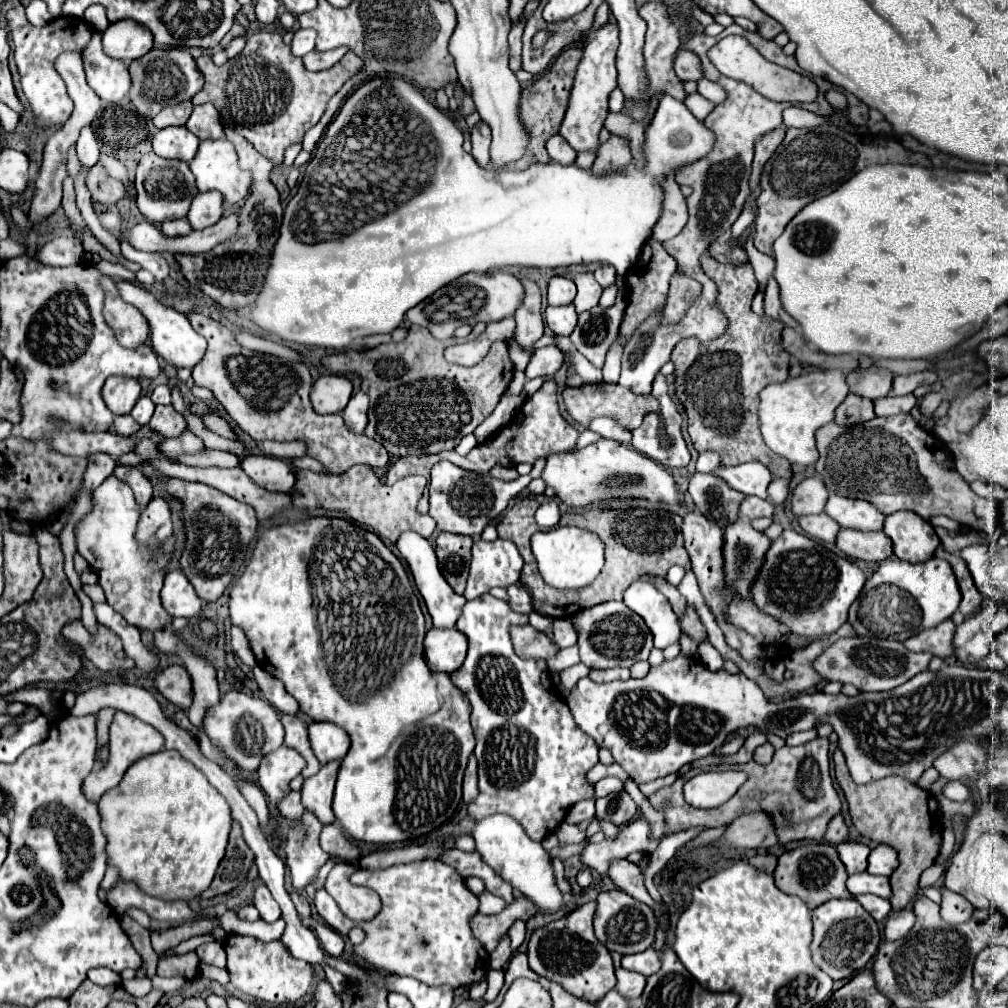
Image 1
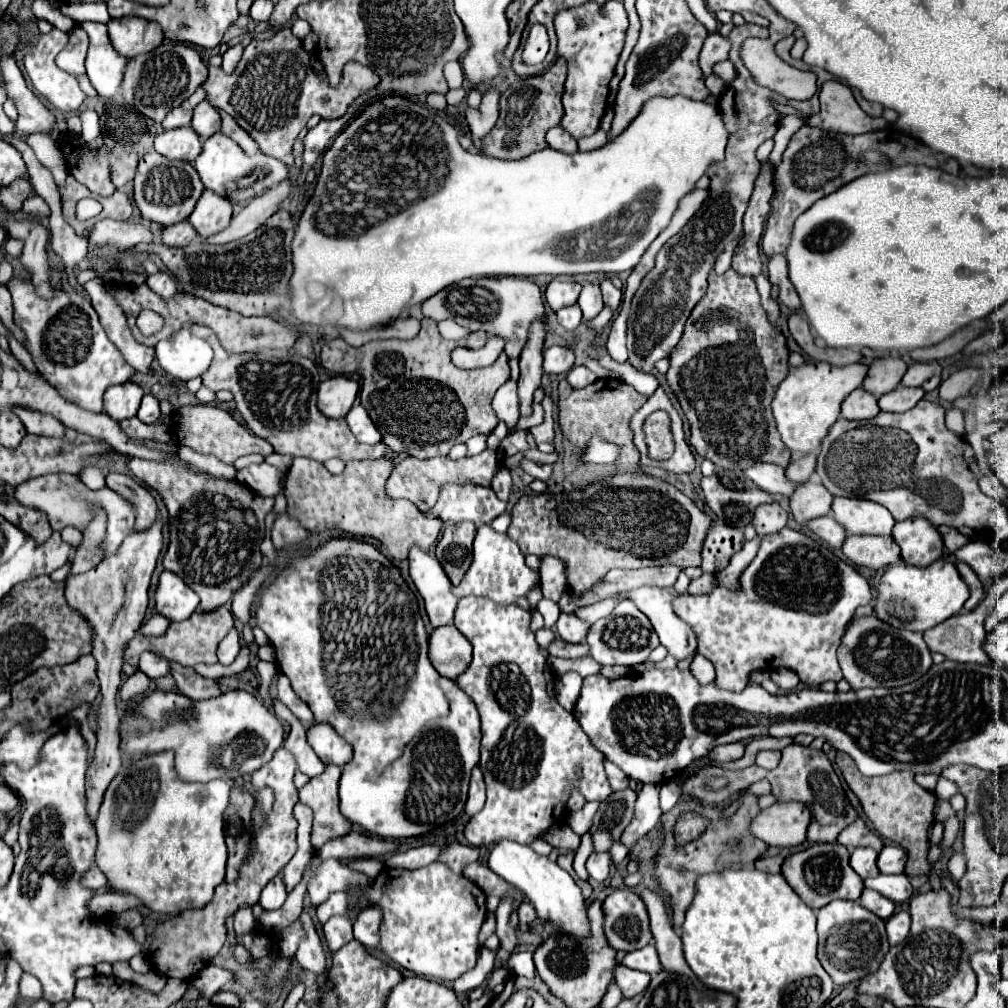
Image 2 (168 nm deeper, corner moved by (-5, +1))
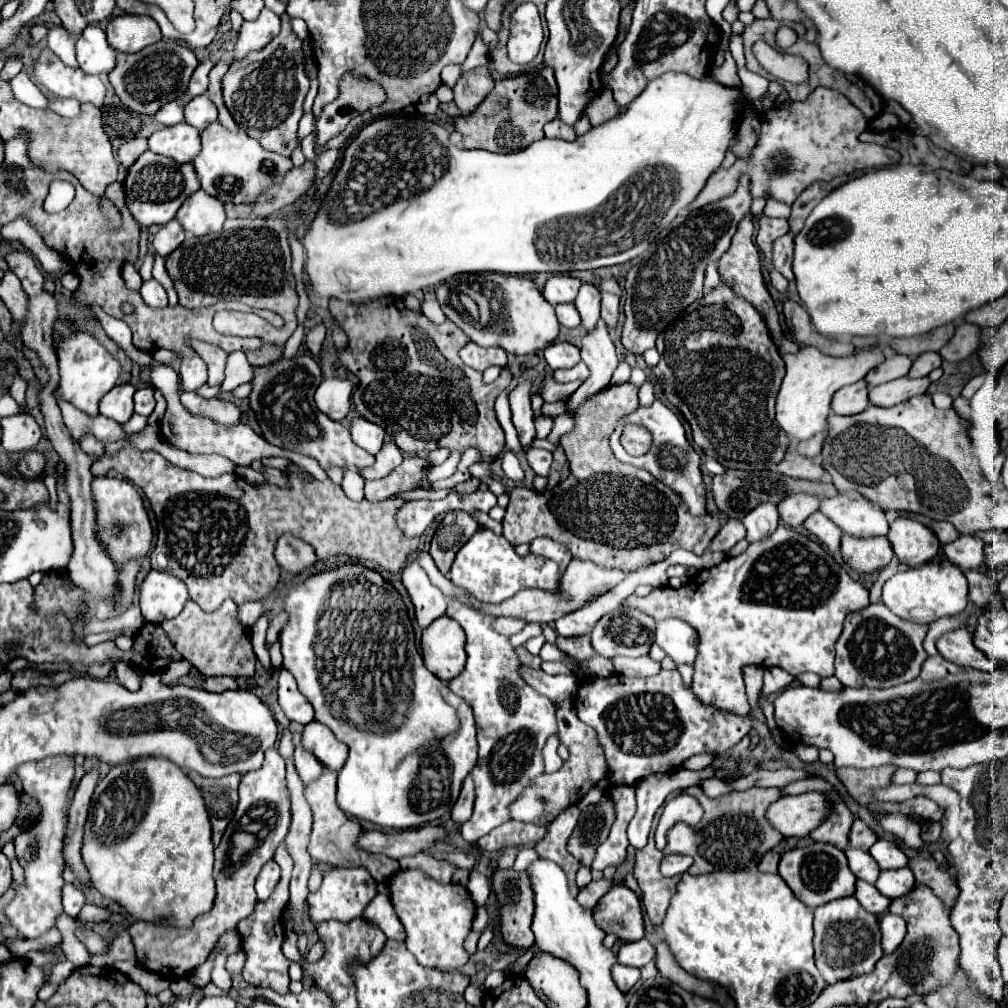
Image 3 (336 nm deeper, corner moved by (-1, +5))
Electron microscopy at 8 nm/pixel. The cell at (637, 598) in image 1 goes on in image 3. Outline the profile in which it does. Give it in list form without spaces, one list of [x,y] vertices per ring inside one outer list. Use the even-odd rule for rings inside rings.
[[[681,619],[657,621],[655,643],[677,663],[693,663],[697,655],[697,633]]]

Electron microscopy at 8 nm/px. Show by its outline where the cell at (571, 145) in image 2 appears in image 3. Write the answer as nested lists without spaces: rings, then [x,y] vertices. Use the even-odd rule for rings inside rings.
[[[553,119],[545,125],[545,137],[555,137],[563,141],[573,141],[575,139],[575,129],[565,125],[561,119]]]

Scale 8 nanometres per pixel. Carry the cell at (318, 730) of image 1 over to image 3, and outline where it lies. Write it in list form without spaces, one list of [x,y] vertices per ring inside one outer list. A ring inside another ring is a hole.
[[[311,721],[305,731],[303,731],[303,739],[301,739],[303,747],[307,751],[311,751],[327,769],[335,769],[339,771],[343,767],[343,763],[347,761],[347,745],[341,743],[327,725],[319,723],[319,721]]]

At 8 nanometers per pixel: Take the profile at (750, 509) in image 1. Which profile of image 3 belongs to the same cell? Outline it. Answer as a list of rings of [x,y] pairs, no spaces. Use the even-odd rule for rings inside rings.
[[[775,503],[757,505],[747,517],[743,517],[743,525],[747,529],[747,541],[757,541],[767,537],[779,525],[779,513]]]

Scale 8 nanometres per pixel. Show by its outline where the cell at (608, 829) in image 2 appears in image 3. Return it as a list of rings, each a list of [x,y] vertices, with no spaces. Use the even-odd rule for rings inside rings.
[[[603,797],[597,805],[589,805],[581,811],[579,823],[571,835],[569,853],[579,859],[581,865],[591,865],[597,847],[607,841],[615,821],[615,803]]]

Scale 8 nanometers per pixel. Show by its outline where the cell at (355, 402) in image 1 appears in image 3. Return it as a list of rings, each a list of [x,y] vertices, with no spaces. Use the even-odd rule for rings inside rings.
[[[355,417],[355,419],[349,423],[349,431],[351,431],[351,439],[353,439],[359,447],[367,449],[367,451],[373,453],[373,455],[375,455],[375,453],[381,449],[381,445],[383,445],[383,437],[385,437],[383,427],[375,425],[375,423],[369,423],[369,421],[365,421],[363,417]]]

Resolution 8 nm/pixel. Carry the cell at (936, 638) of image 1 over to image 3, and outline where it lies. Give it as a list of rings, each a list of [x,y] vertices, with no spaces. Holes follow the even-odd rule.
[[[965,627],[941,635],[937,639],[937,649],[951,663],[959,663],[983,671],[993,671],[997,667],[991,657],[987,657],[983,651],[979,651],[973,645],[973,637]]]

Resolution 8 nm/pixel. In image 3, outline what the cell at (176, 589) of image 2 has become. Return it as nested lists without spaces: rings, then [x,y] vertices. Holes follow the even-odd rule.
[[[151,569],[145,581],[141,583],[139,605],[145,621],[149,623],[163,623],[167,619],[177,617],[187,601],[187,585],[167,571]]]

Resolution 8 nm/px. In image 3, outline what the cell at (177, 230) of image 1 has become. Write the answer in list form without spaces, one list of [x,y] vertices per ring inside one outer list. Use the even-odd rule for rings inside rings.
[[[173,219],[155,233],[153,247],[161,257],[167,257],[175,247],[179,247],[183,243],[183,239],[185,239],[185,229],[181,227],[181,223],[177,219]]]

